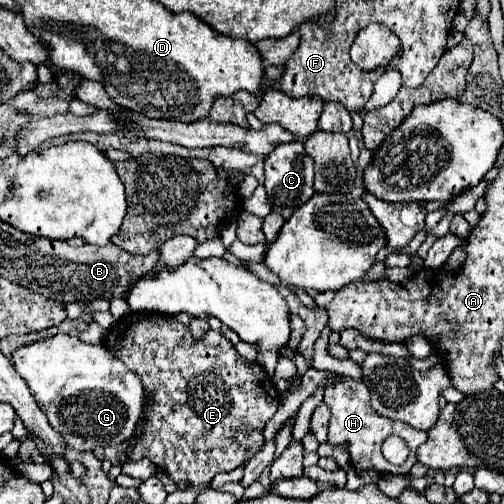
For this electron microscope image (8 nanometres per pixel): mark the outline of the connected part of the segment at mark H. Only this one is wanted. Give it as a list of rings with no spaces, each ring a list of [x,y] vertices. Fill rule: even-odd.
[[[341,376],[333,386],[325,388],[325,404],[331,410],[331,420],[329,420],[329,442],[331,444],[347,444],[347,450],[351,454],[351,466],[355,470],[375,470],[379,474],[409,474],[411,466],[417,462],[417,448],[427,440],[427,432],[419,432],[411,428],[405,422],[397,420],[385,420],[377,416],[369,408],[369,390],[361,380],[353,380],[349,376]],[[397,434],[409,444],[409,458],[401,466],[393,466],[387,462],[381,454],[381,444],[385,442],[387,436]]]

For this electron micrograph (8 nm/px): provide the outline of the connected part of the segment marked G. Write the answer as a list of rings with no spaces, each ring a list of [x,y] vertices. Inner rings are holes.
[[[57,334],[17,348],[11,362],[29,384],[51,428],[61,434],[67,446],[79,452],[93,452],[97,446],[121,444],[133,436],[145,408],[145,386],[105,346],[87,344],[69,334]]]

